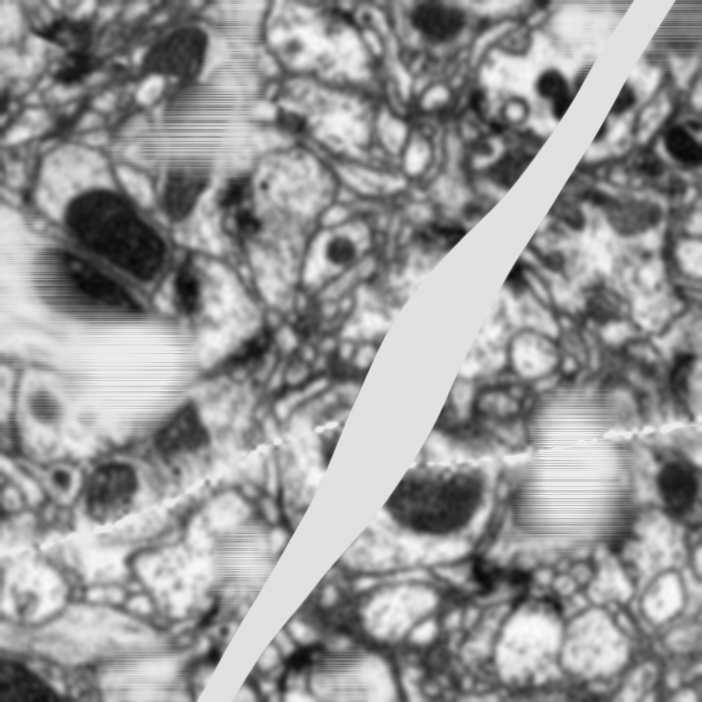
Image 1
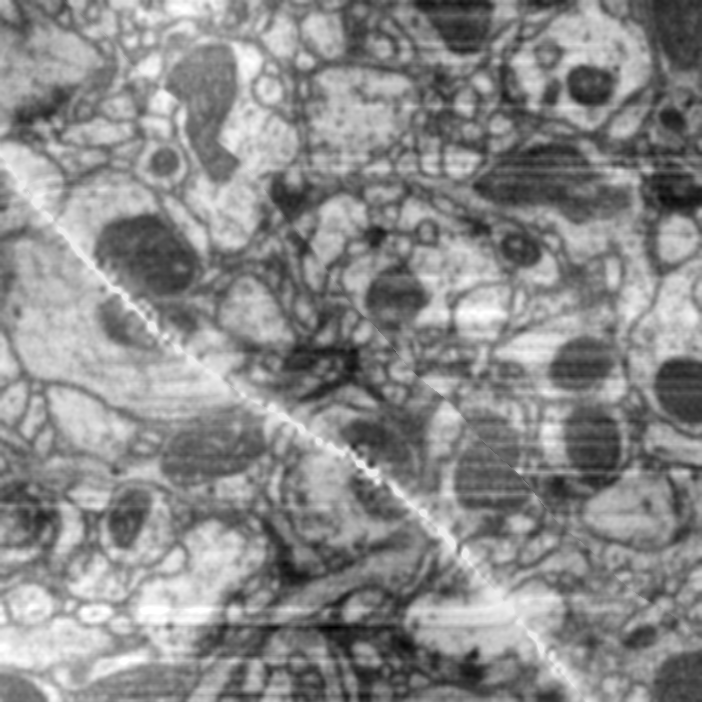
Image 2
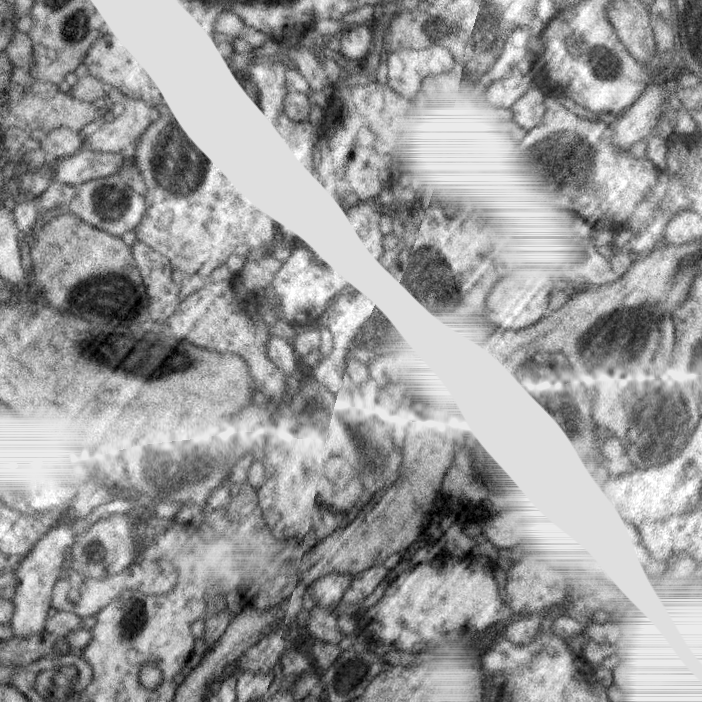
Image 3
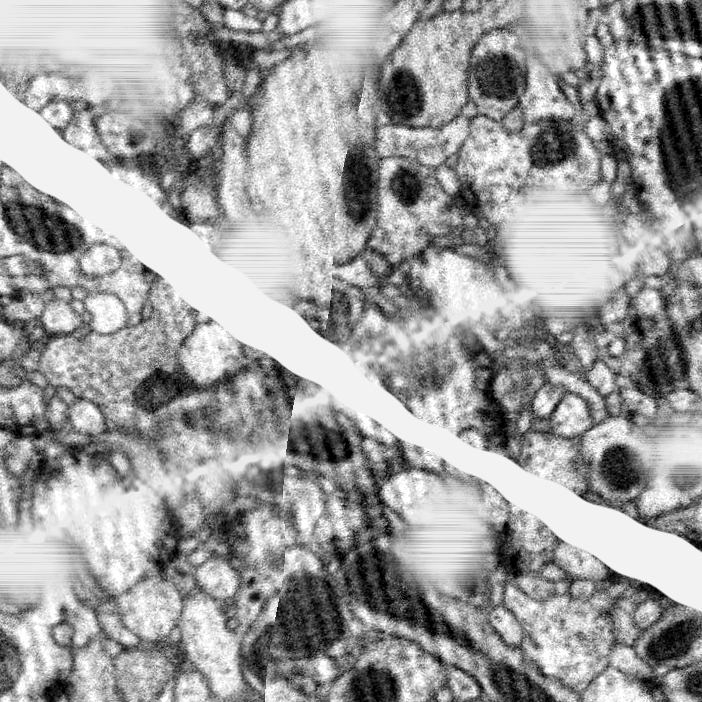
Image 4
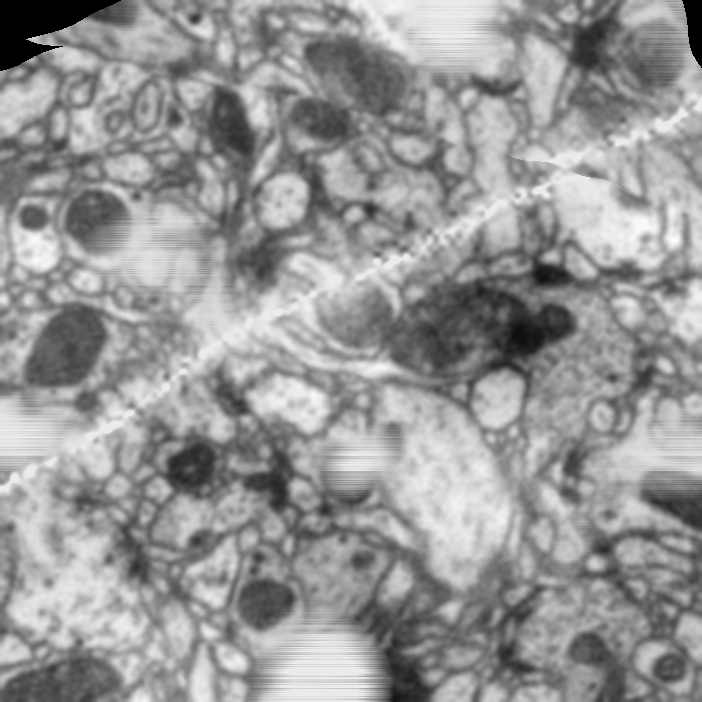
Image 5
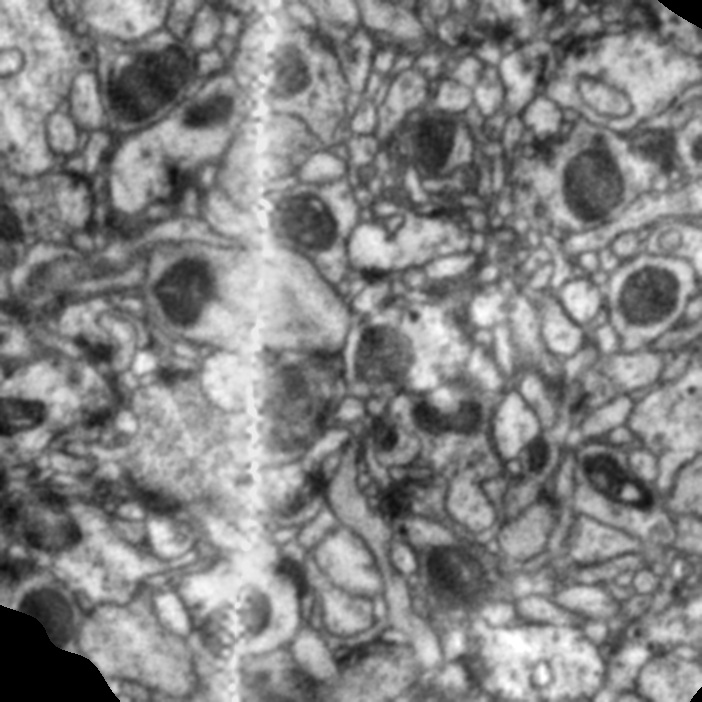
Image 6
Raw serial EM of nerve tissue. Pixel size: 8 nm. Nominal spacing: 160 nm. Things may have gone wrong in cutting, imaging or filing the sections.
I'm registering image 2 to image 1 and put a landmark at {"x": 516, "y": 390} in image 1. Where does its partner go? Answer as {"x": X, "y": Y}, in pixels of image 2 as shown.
{"x": 454, "y": 339}

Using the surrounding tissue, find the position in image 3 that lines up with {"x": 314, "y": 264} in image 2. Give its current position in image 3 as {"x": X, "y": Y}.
{"x": 275, "y": 294}

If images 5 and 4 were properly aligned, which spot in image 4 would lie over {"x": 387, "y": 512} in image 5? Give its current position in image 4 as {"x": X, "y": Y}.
{"x": 370, "y": 144}

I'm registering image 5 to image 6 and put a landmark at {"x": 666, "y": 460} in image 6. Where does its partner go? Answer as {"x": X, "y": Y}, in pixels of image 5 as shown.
{"x": 175, "y": 83}

